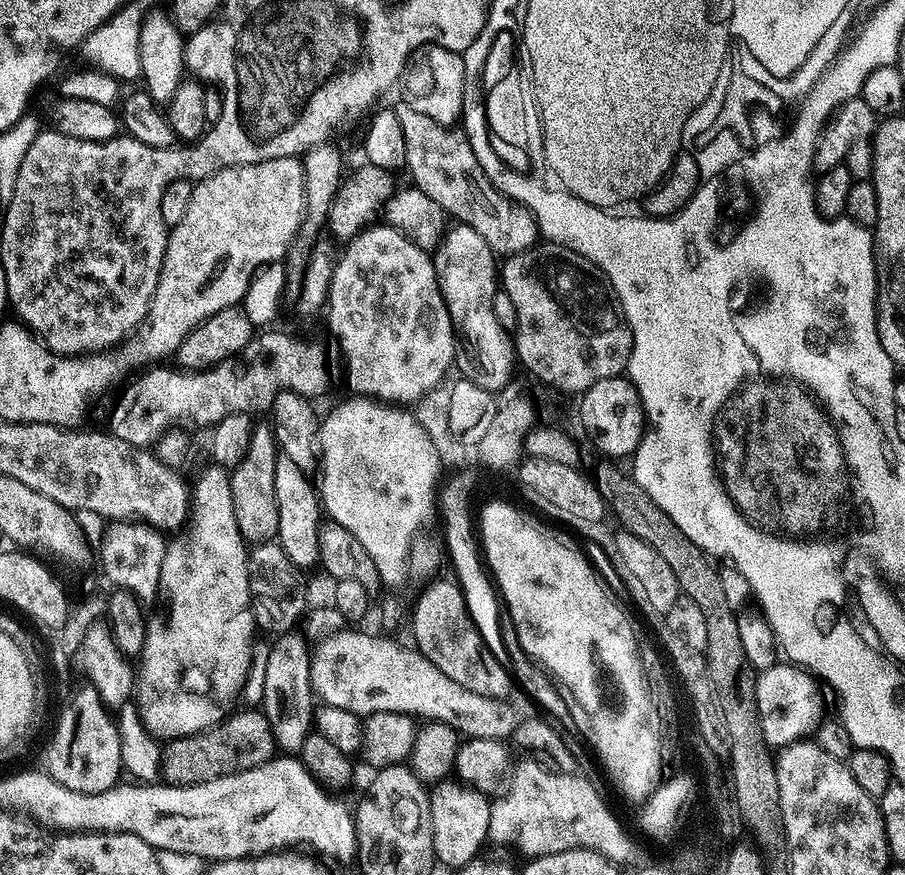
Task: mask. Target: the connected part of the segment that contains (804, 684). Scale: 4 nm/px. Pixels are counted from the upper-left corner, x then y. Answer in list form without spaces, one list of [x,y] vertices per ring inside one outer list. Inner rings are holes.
[[[783,663],[756,676],[756,719],[760,723],[764,743],[772,750],[785,748],[788,744],[795,744],[797,740],[811,737],[811,732],[819,726],[820,719],[824,716],[821,685],[807,671],[791,663]]]

